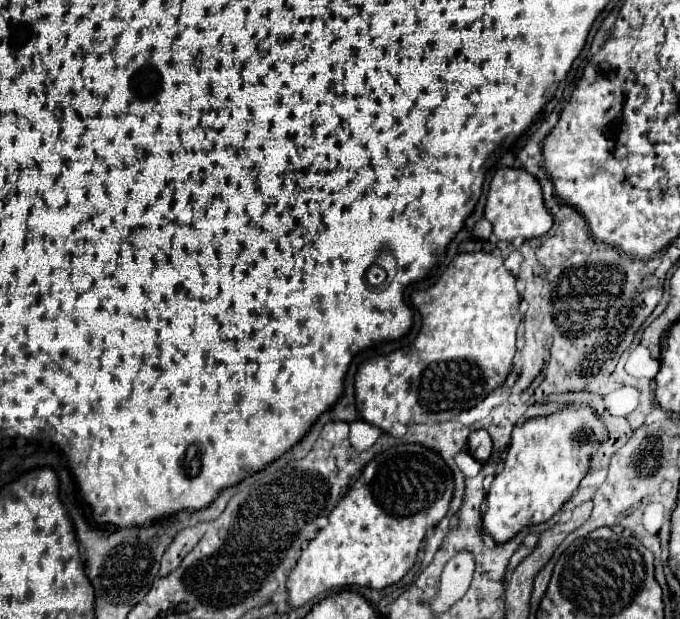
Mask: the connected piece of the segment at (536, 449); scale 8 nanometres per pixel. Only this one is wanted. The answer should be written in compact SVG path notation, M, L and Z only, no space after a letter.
M567 406L553 416L533 418L517 426L503 460L503 470L495 476L487 492L483 532L489 534L495 544L501 544L509 542L525 526L547 522L577 490L589 470L591 452L599 448L603 440L607 440L605 426L587 406Z

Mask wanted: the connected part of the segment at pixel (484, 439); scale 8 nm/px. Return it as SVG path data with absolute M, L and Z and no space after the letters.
M475 430L469 436L467 442L467 450L473 458L477 458L479 462L487 462L493 454L493 444L491 444L491 436L485 430Z

